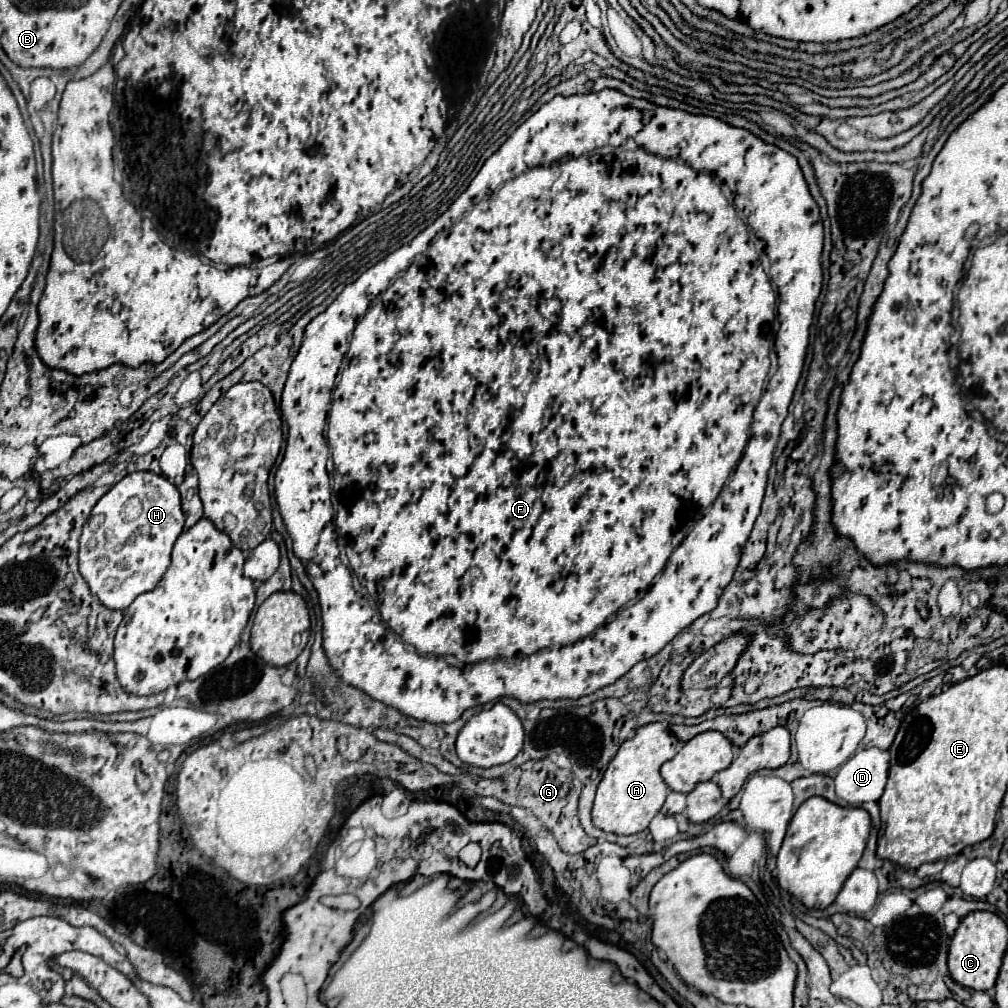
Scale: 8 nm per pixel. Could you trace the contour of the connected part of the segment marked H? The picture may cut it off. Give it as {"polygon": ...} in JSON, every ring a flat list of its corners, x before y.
{"polygon":[[152,471,130,473,96,503,88,521,84,523,80,537,80,575,104,607,126,611,138,595,148,593,158,585,170,565,170,553,182,529,184,513,180,507,178,489,164,475,156,475]]}

